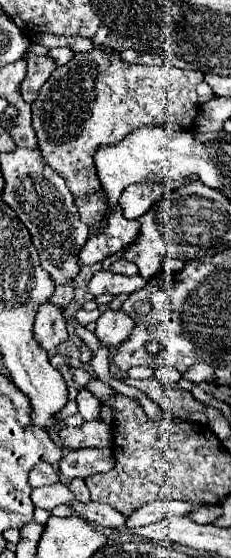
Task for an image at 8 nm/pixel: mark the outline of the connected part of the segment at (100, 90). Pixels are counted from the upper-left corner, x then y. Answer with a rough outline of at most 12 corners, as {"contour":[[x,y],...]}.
{"contour":[[97,48],[31,104],[39,152],[75,198],[101,146],[193,130],[200,71]]}

